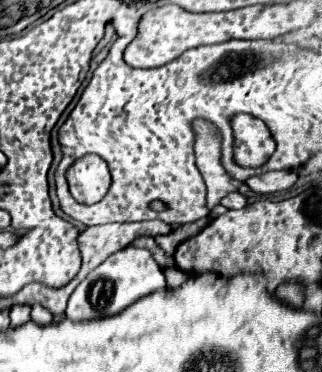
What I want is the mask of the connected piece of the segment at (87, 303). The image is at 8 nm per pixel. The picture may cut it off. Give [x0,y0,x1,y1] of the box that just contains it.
[66,248,166,320]

